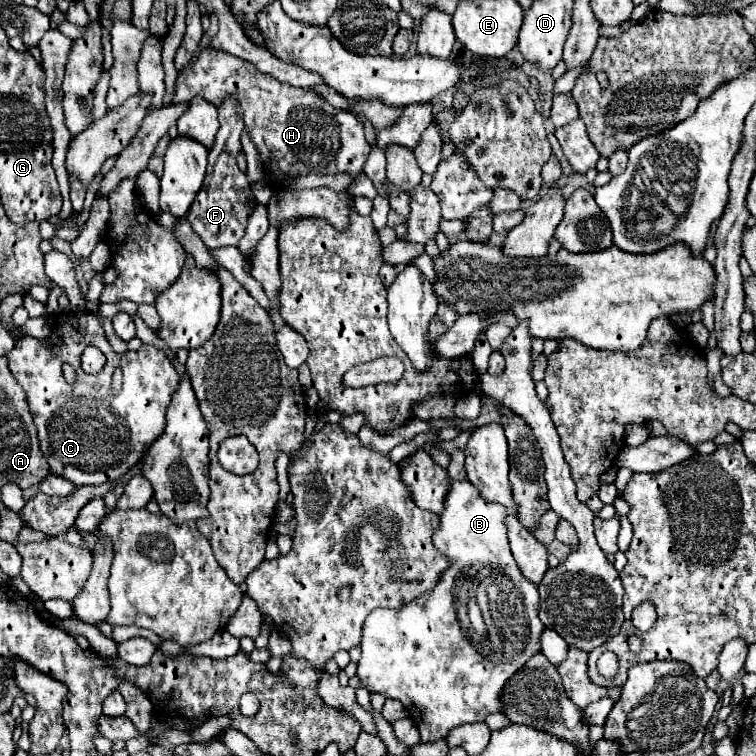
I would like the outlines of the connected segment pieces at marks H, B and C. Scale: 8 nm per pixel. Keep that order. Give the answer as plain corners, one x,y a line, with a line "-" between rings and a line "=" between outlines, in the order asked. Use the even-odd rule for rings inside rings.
205,47
197,61
179,73
175,103
203,97
219,107
221,99
233,93
239,97
245,113
245,127
249,129
263,167
273,177
273,183
305,173
335,175
347,171
351,175
359,175
363,171
371,145
365,141
363,125
351,113
331,107
313,91
289,87
271,75
261,75
253,63
237,59
225,51
=
451,479
441,525
433,533
437,551
449,557
451,567
441,577
441,583
419,599
413,599
399,609
375,609
365,621
361,641
363,655
359,659
357,675
373,693
403,703
421,733
423,743
445,739
453,727
485,721
487,715
501,713
505,683
541,651
539,637
545,625
539,619
537,585
521,575
509,551
505,515
505,507
481,499
469,481
=
57,313
49,339
39,341
25,335
15,343
7,359
13,377
27,393
29,409
39,429
41,451
49,459
51,473
75,485
117,481
135,467
145,457
149,445
165,431
165,411
181,381
167,355
153,345
141,345
137,351
117,355
95,315
77,315
73,319
71,313
-
87,345
97,347
107,357
105,367
97,375
81,369
81,353
-
63,363
77,369
77,383
69,385
65,381
-
115,369
123,371
119,393
113,393
111,387

